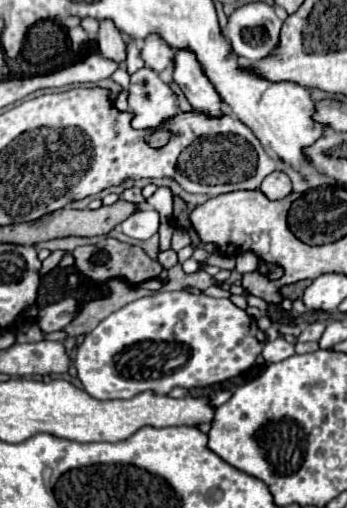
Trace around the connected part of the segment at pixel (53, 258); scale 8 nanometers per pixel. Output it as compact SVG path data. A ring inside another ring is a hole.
M54 251L54 253L50 253L50 257L42 263L42 271L40 271L40 273L42 273L42 275L50 273L50 271L62 261L62 257L64 257L66 253L68 253L68 251Z

